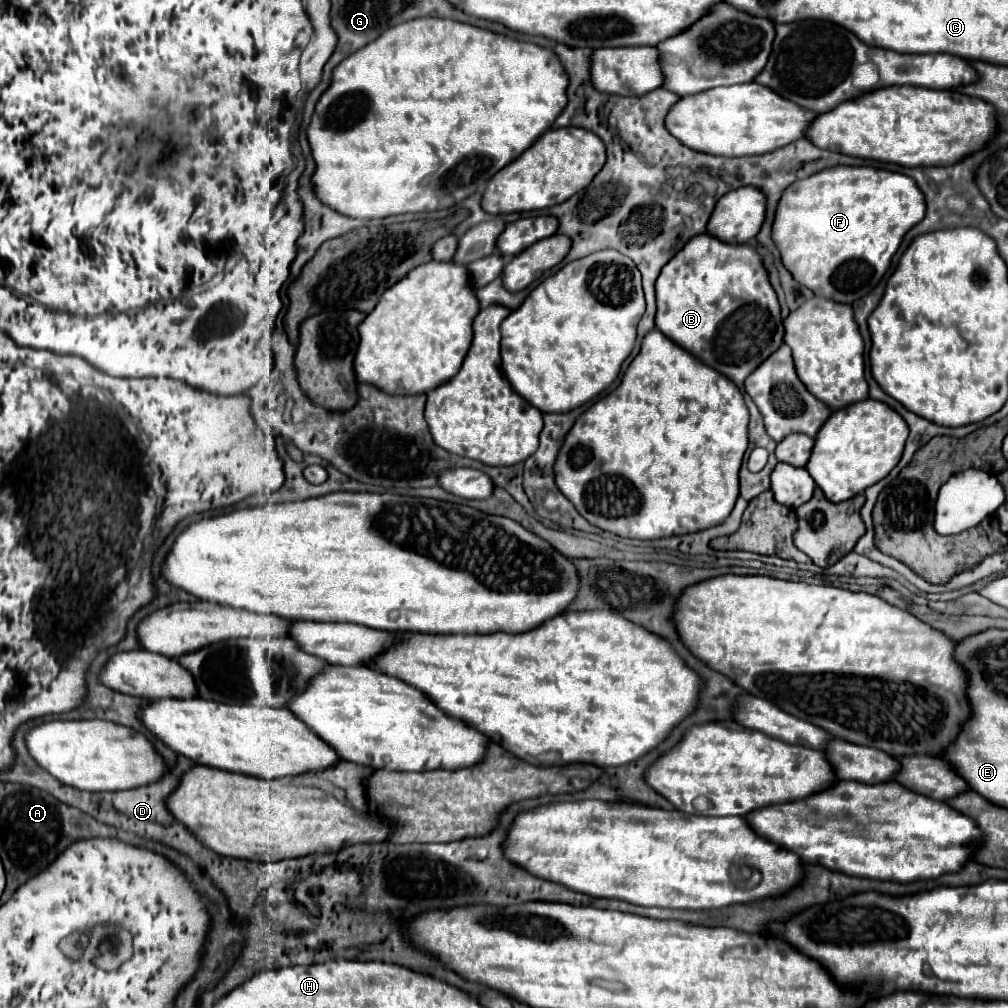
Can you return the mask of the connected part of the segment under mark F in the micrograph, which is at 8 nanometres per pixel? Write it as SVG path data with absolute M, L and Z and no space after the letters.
M837 165L783 191L771 239L797 283L811 289L815 297L851 305L879 283L903 235L923 217L925 199L911 177L873 167Z

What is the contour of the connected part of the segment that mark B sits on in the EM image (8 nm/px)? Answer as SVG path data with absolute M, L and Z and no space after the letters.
M707 233L689 239L689 243L661 269L661 275L655 283L655 295L655 327L679 347L701 359L705 365L729 377L737 387L743 387L745 377L783 343L777 295L767 279L761 257L749 245L733 247L713 239L713 235Z

